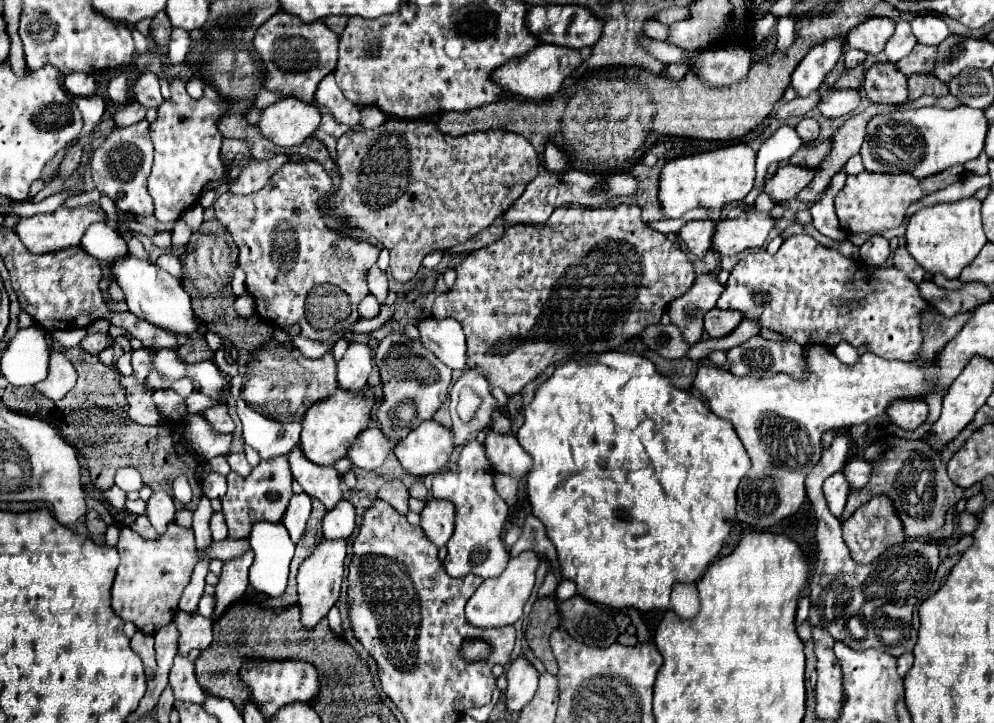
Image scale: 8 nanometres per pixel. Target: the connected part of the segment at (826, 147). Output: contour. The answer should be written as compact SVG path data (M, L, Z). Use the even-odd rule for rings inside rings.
M832 138L816 142L816 144L804 144L790 160L788 164L792 166L802 166L802 168L818 168L832 152Z

